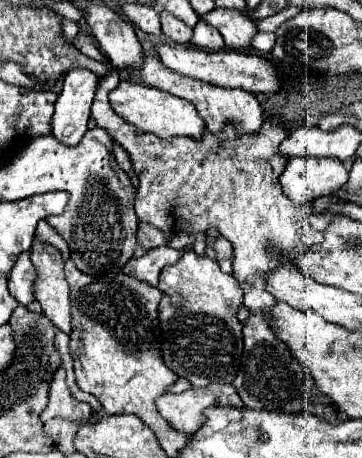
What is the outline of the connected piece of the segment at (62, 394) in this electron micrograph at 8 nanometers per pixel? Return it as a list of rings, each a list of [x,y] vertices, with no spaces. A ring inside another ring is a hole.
[[[58,368],[50,386],[50,402],[42,412],[42,422],[52,418],[88,418],[92,408],[86,402],[76,400],[66,386],[66,370]]]

